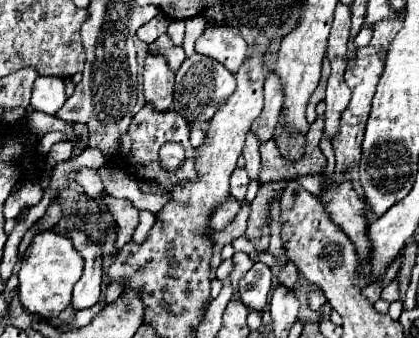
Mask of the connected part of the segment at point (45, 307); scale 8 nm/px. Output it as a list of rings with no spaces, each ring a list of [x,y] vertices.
[[[53,231],[39,233],[31,241],[19,269],[19,301],[27,313],[53,319],[71,303],[73,285],[81,279],[81,273],[83,273],[83,257],[79,257],[69,237],[63,237]]]

